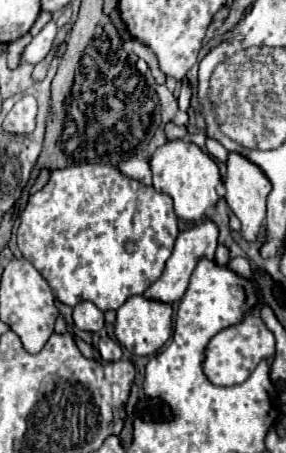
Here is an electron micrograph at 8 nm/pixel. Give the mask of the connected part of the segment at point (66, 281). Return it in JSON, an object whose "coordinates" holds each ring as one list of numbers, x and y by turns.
{"coordinates":[[81,162,49,171,45,187,29,197,29,203,21,213,17,245,61,303,73,307,77,301,93,301,101,311,107,311,119,309,129,297,141,295,157,281,157,277,161,277,177,233,177,217,167,195,125,177,117,165]]}

